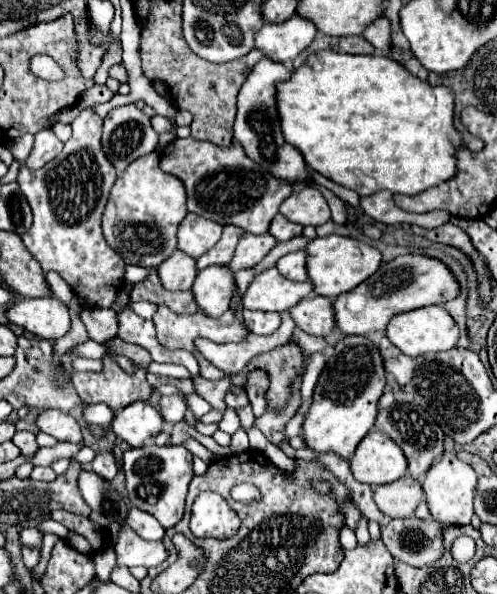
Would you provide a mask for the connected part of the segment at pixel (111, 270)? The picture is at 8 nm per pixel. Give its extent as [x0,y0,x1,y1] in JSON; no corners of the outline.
[17,109,125,307]

